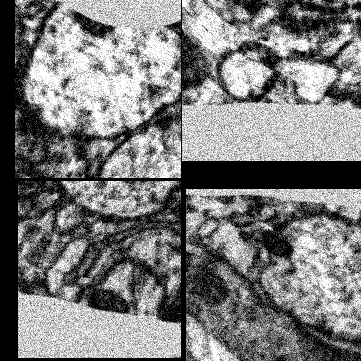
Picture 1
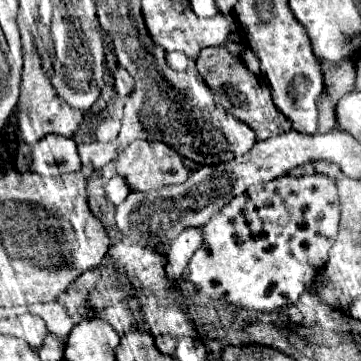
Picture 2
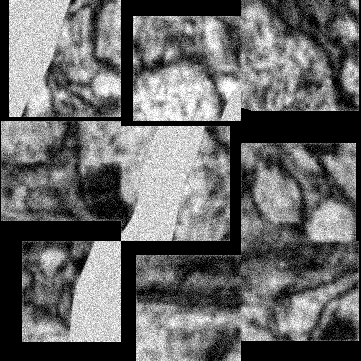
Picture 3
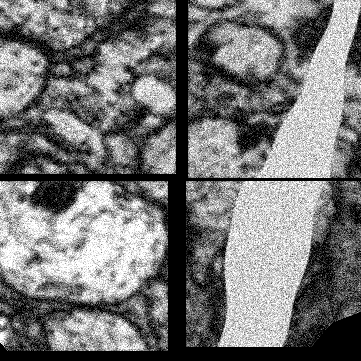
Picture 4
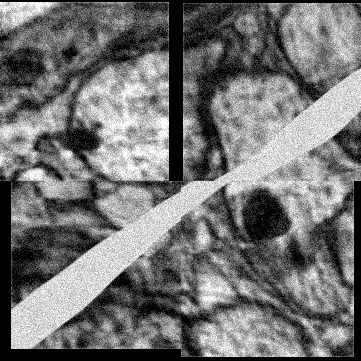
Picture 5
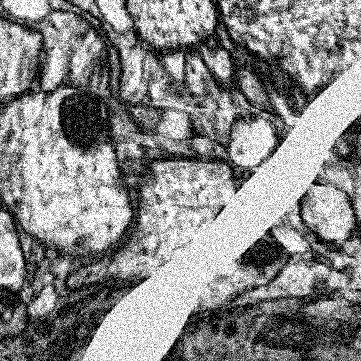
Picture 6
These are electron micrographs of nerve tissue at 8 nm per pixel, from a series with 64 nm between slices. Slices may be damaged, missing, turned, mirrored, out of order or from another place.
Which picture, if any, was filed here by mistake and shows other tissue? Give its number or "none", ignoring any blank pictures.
2

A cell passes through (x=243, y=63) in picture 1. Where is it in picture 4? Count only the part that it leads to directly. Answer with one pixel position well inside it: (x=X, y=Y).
(x=252, y=55)

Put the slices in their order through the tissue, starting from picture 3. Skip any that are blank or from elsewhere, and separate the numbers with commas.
3, 6, 5, 1, 4

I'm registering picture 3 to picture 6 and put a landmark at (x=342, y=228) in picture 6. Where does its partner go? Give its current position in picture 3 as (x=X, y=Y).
(x=261, y=181)

